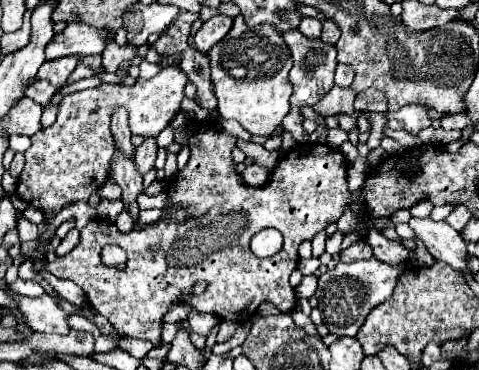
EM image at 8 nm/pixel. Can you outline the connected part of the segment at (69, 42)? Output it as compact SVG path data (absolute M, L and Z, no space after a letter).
M69 23L61 33L57 33L45 47L45 57L59 59L65 55L95 55L101 53L105 43L103 37L109 35L109 31L97 31L95 27L81 25L81 23Z

